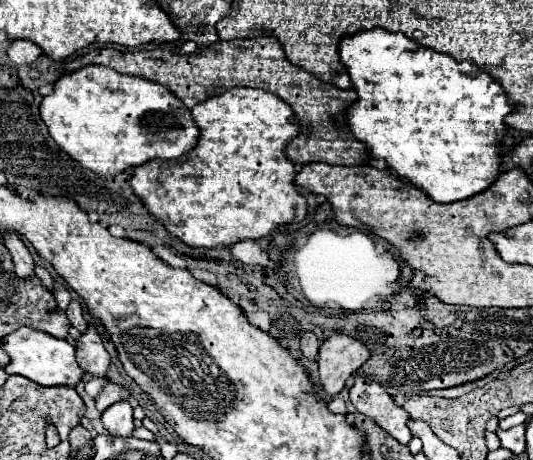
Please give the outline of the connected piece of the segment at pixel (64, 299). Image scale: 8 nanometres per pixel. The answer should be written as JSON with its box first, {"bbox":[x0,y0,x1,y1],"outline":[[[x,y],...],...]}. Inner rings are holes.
{"bbox":[55,282,71,312],"outline":[[[55,282],[55,300],[57,300],[57,304],[59,304],[59,308],[65,312],[67,310],[67,306],[69,306],[69,302],[71,302],[71,294],[67,292],[67,288],[65,286],[61,286],[61,284],[57,284]]]}

